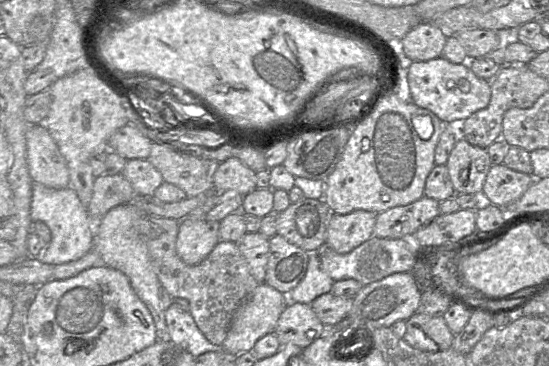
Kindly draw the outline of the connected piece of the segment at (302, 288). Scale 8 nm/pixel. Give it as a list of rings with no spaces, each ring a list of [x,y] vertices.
[[[310,253],[310,258],[307,266],[306,273],[302,280],[294,287],[289,293],[283,293],[288,295],[288,299],[290,302],[299,302],[299,303],[306,303],[311,304],[318,296],[329,293],[331,287],[334,283],[334,280],[322,269],[321,261],[317,253]]]

